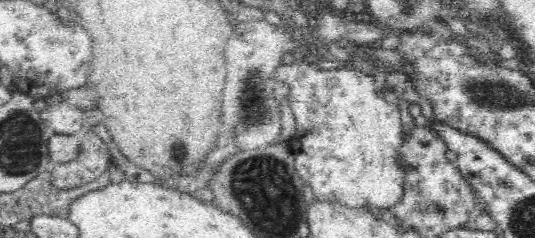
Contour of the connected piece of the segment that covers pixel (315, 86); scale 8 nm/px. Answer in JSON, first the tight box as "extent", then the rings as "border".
{"extent":[275,58,402,210],"border":[[[307,58],[301,62],[295,62],[288,60],[284,64],[281,64],[277,70],[275,70],[275,79],[289,84],[289,94],[287,95],[291,111],[295,118],[297,118],[297,134],[293,138],[287,139],[287,145],[291,146],[291,149],[295,150],[297,154],[297,170],[299,174],[311,182],[313,190],[315,190],[315,196],[327,196],[327,200],[343,200],[343,203],[349,206],[363,206],[377,210],[377,206],[381,206],[381,209],[387,209],[391,205],[394,205],[402,197],[402,170],[400,170],[399,159],[397,159],[396,150],[402,141],[401,119],[399,115],[399,107],[397,104],[385,101],[377,93],[375,87],[375,77],[368,75],[359,69],[352,68],[348,65],[334,65],[327,70],[319,70],[315,67],[315,64],[309,64],[313,62],[313,59]]]}

